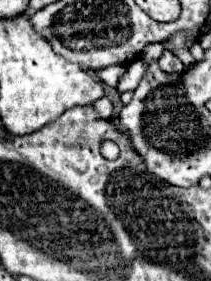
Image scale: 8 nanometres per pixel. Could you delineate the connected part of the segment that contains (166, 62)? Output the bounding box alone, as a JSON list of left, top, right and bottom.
[159,50,183,74]

